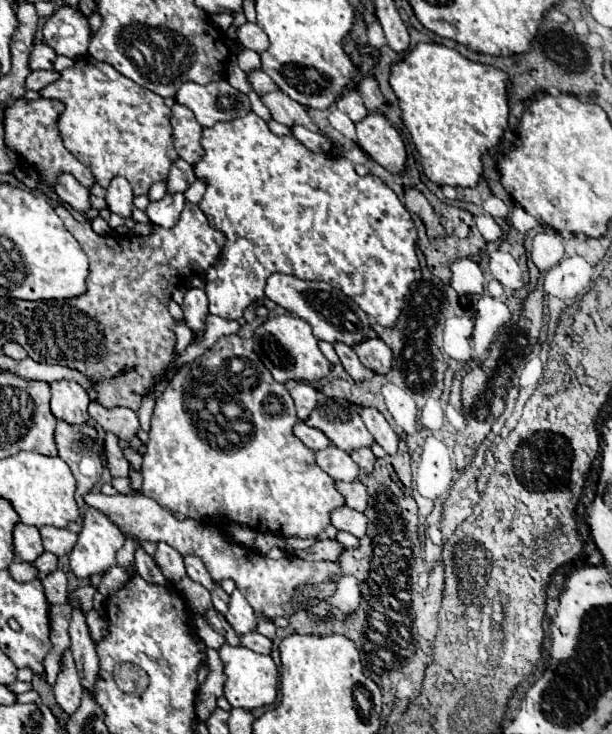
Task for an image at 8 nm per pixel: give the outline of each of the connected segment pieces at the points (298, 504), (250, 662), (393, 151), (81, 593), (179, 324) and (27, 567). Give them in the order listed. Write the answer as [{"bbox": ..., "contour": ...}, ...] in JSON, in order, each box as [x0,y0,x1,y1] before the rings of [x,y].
[{"bbox":[141,334,345,538],"contour":[[[237,334],[227,336],[219,342],[215,342],[209,352],[205,352],[203,356],[185,364],[175,374],[175,378],[171,380],[171,384],[167,386],[163,396],[157,398],[155,412],[151,418],[147,452],[143,456],[143,468],[141,468],[143,488],[141,490],[145,496],[153,498],[159,506],[165,506],[173,514],[177,514],[177,518],[193,518],[193,520],[203,520],[203,522],[211,522],[211,524],[233,524],[235,522],[235,524],[245,524],[257,532],[275,532],[285,538],[315,538],[329,526],[329,512],[343,506],[345,500],[335,490],[335,480],[315,464],[315,452],[309,450],[299,438],[293,436],[291,428],[295,426],[295,422],[297,422],[295,406],[293,406],[293,400],[291,400],[287,388],[271,378],[269,370],[263,366],[263,362],[253,352],[253,348],[247,340],[239,338]]]},{"bbox":[219,644,279,710],"contour":[[[225,644],[219,650],[219,658],[223,662],[223,672],[225,672],[223,696],[229,700],[229,704],[233,708],[253,710],[253,708],[259,708],[259,706],[275,702],[275,698],[277,698],[275,686],[279,684],[279,672],[277,672],[277,666],[271,660],[271,656],[257,654],[257,652],[249,650],[249,648],[243,648],[243,646]]]},{"bbox":[357,112,407,174],"contour":[[[369,112],[357,128],[357,144],[385,170],[399,174],[403,172],[407,152],[397,130],[387,122],[381,112]]]},{"bbox":[69,584,95,612],"contour":[[[87,584],[87,586],[83,586],[83,588],[79,588],[79,590],[75,590],[75,592],[71,592],[69,594],[69,598],[77,598],[79,602],[81,602],[81,608],[83,608],[83,612],[89,612],[93,606],[91,606],[91,602],[93,602],[93,594],[95,594],[95,586],[91,586],[91,584]]]},{"bbox":[175,320,193,354],"contour":[[[177,320],[177,322],[175,322],[175,334],[177,334],[177,346],[175,346],[175,352],[179,354],[179,352],[183,352],[183,350],[191,344],[193,332],[189,330],[189,326],[187,326],[185,320]]]},{"bbox":[9,562,39,582],"contour":[[[13,562],[13,564],[9,566],[9,572],[11,572],[11,576],[13,576],[17,582],[35,580],[37,574],[39,574],[39,570],[37,570],[33,564],[29,564],[29,562]]]}]

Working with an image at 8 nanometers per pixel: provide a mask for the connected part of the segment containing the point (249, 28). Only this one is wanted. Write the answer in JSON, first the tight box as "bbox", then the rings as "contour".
{"bbox":[237,22,269,52],"contour":[[[245,22],[243,26],[237,28],[237,40],[249,48],[249,50],[255,50],[255,52],[263,52],[269,48],[269,38],[267,34],[253,22]]]}

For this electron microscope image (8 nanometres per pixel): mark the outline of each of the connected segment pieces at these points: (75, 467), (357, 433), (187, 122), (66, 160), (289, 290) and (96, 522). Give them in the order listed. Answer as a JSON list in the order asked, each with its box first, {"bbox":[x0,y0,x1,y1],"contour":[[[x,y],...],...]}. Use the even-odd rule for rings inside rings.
[{"bbox":[55,422,101,496],"contour":[[[57,422],[55,428],[55,444],[59,450],[59,458],[65,460],[77,480],[75,496],[87,494],[99,480],[101,460],[95,460],[95,428],[87,424],[71,426],[67,422]]]},{"bbox":[305,394,373,452],"contour":[[[319,394],[317,408],[309,414],[305,424],[321,430],[331,444],[345,452],[373,444],[373,436],[359,416],[359,406],[351,406],[323,394]]]},{"bbox":[171,104,203,164],"contour":[[[175,104],[171,108],[171,126],[173,126],[173,138],[175,138],[175,148],[177,148],[177,154],[189,162],[189,164],[195,164],[203,150],[201,150],[201,144],[199,144],[199,138],[201,138],[201,124],[195,120],[193,112],[187,108],[187,106],[181,106],[181,104]]]},{"bbox":[5,98,95,188],"contour":[[[25,98],[17,100],[11,108],[5,110],[5,142],[9,148],[13,148],[19,154],[25,166],[37,172],[37,176],[33,178],[53,186],[61,172],[71,172],[85,188],[91,188],[95,184],[93,174],[63,146],[59,138],[57,116],[61,114],[61,110],[63,104],[59,100],[45,100],[45,98],[37,98],[33,102],[27,102]]]},{"bbox":[265,274,377,346],"contour":[[[271,274],[265,284],[265,296],[275,304],[279,304],[281,308],[285,308],[287,312],[303,318],[311,326],[313,336],[317,336],[319,340],[327,340],[331,344],[343,342],[353,346],[363,342],[365,338],[377,336],[371,328],[369,316],[351,298],[347,298],[341,290],[329,286],[327,282],[319,282],[319,280],[311,282],[285,274]]]},{"bbox":[69,508,125,578],"contour":[[[95,508],[85,510],[83,530],[69,554],[71,570],[77,578],[87,578],[113,568],[115,552],[123,546],[125,536]]]}]

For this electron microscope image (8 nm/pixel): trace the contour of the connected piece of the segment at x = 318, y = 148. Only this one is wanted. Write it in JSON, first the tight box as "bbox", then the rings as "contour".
{"bbox":[291,126,331,154],"contour":[[[291,126],[291,136],[301,142],[305,148],[309,148],[311,152],[319,152],[319,154],[325,154],[331,150],[331,142],[319,134],[319,132],[311,132],[303,126]]]}

